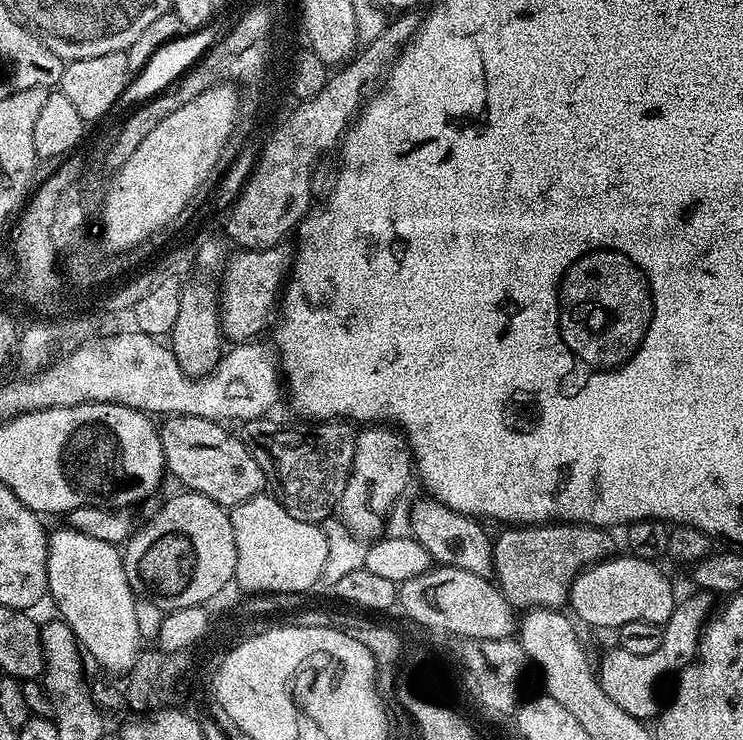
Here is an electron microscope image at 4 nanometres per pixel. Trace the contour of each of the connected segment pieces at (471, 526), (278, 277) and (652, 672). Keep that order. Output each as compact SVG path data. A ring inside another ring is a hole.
M435 498L420 500L412 508L408 520L412 523L410 535L432 555L437 565L458 570L470 570L470 574L488 576L492 572L493 541L484 533L485 525L479 519L464 516L441 504Z
M287 243L275 244L262 250L237 251L235 258L223 265L224 281L218 284L218 307L220 309L220 331L232 339L233 345L252 342L273 319L272 311L277 311L278 297L286 283L286 277L292 266L294 255ZM272 316L272 317L271 317Z
M703 590L693 591L693 596L688 596L677 603L670 614L667 624L662 628L662 642L658 642L658 650L654 654L626 654L618 646L613 647L613 652L608 652L598 664L598 679L602 690L626 710L634 718L645 722L651 721L661 711L662 700L656 697L656 687L663 676L679 673L691 660L696 659L696 649L700 647L701 635L713 615L713 593Z

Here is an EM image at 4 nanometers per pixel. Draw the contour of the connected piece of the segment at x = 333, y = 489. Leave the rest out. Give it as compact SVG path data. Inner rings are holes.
M272 418L245 420L239 439L264 471L265 485L287 512L302 522L323 525L339 509L354 466L357 429L341 419L275 424Z

